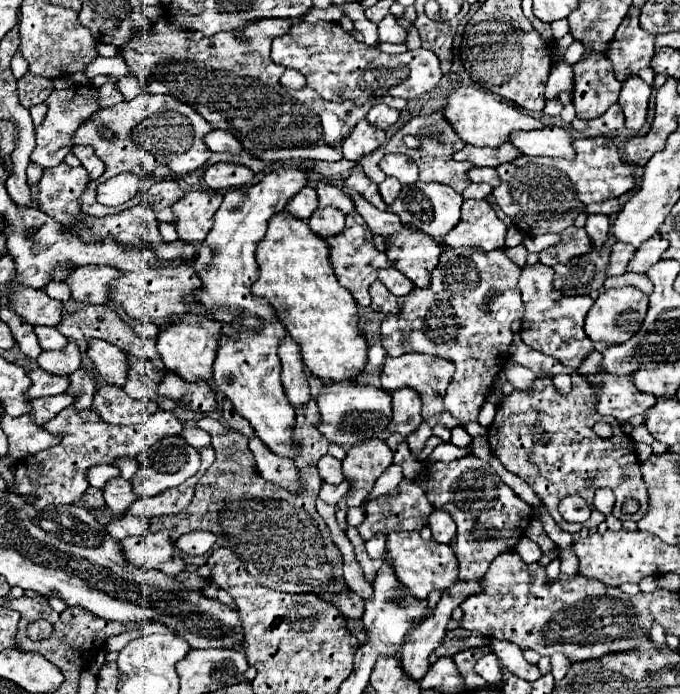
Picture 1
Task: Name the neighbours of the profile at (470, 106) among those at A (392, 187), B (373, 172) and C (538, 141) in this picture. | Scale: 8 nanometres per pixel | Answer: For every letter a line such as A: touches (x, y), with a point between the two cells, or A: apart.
A: apart
B: touches (452, 127)
C: touches (525, 130)

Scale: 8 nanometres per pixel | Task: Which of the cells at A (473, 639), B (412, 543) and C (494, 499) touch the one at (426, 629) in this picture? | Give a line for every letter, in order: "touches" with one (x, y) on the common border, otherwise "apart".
A: touches (436, 648)
B: touches (451, 586)
C: touches (469, 581)

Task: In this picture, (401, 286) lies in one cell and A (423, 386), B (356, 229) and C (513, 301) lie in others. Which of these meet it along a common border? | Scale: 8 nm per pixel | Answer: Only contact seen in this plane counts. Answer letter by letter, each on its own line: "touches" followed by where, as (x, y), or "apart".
A: apart
B: touches (380, 269)
C: touches (406, 294)

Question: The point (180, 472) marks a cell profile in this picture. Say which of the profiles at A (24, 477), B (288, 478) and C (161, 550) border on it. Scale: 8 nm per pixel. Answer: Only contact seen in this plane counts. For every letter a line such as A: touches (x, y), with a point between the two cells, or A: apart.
A: touches (156, 442)
B: apart
C: apart

